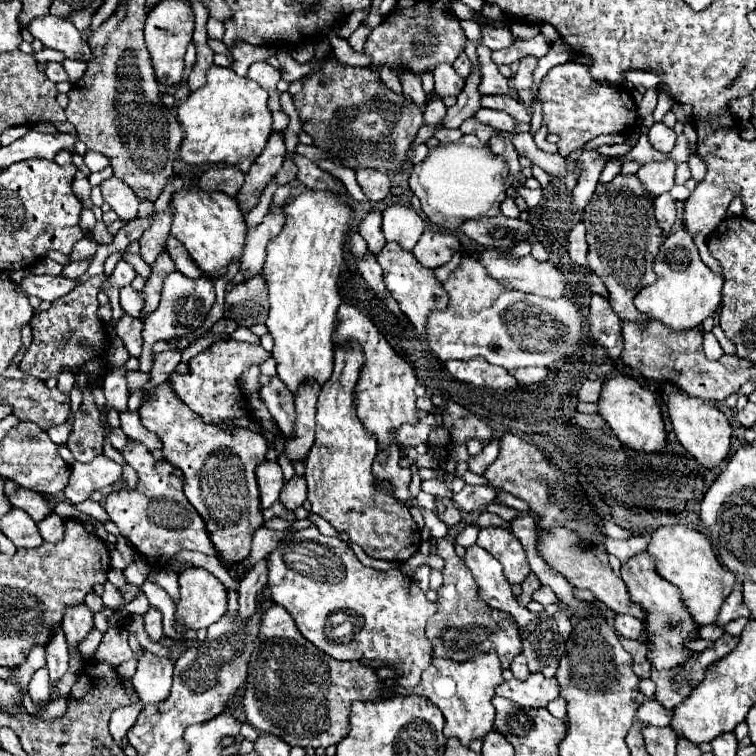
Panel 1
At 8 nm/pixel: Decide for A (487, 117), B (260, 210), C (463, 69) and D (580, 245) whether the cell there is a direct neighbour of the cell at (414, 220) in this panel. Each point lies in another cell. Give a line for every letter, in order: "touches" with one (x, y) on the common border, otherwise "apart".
A: apart
B: apart
C: apart
D: apart

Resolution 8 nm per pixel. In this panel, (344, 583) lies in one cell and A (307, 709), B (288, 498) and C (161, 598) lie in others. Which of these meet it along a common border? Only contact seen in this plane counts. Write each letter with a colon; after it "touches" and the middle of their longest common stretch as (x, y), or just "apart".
A: touches (301, 632)
B: apart
C: apart

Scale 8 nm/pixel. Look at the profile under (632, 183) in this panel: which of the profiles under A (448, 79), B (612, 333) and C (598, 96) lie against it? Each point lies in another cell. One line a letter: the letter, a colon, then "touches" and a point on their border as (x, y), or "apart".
A: apart
B: touches (614, 310)
C: apart

